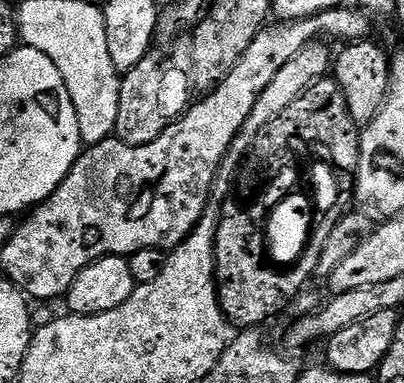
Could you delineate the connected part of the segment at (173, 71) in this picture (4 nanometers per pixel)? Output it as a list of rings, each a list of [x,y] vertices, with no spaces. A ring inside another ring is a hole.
[[[176,36],[153,45],[133,70],[120,80],[120,103],[115,137],[131,146],[150,144],[166,132],[171,122],[183,116],[194,98],[192,80],[192,44],[187,37]]]

